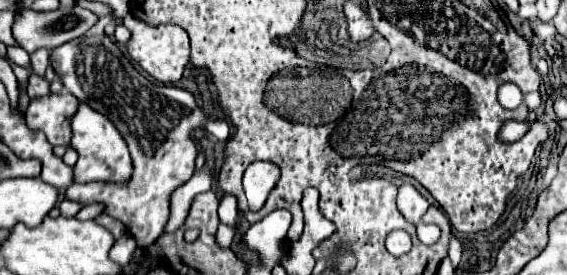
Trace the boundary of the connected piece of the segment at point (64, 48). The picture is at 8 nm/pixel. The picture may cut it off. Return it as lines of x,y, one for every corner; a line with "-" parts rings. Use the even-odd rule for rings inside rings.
101,17
95,29
89,29
85,37
79,37
79,41
69,41
67,45
61,45
59,49
53,49
51,63
57,75
61,77
67,91
71,91
77,99
87,101
93,109
99,109
101,113
107,113
107,117
115,123
115,127
123,133
131,157
133,157
133,177
127,183
91,182
79,187
71,187
65,191
67,199
79,201
83,205
89,203
105,203
105,213
119,219
127,231
135,237
139,247
149,247
155,243
155,239
163,233
163,227
167,223
167,195
171,195
173,189
183,185
191,179
195,171
195,157
197,147
191,139
191,131
199,127
205,121
203,111
197,107
195,97
179,87
171,85
159,85
155,81
149,81
139,71
135,71
133,63
123,57
119,47
105,35
105,25
111,23
111,17

